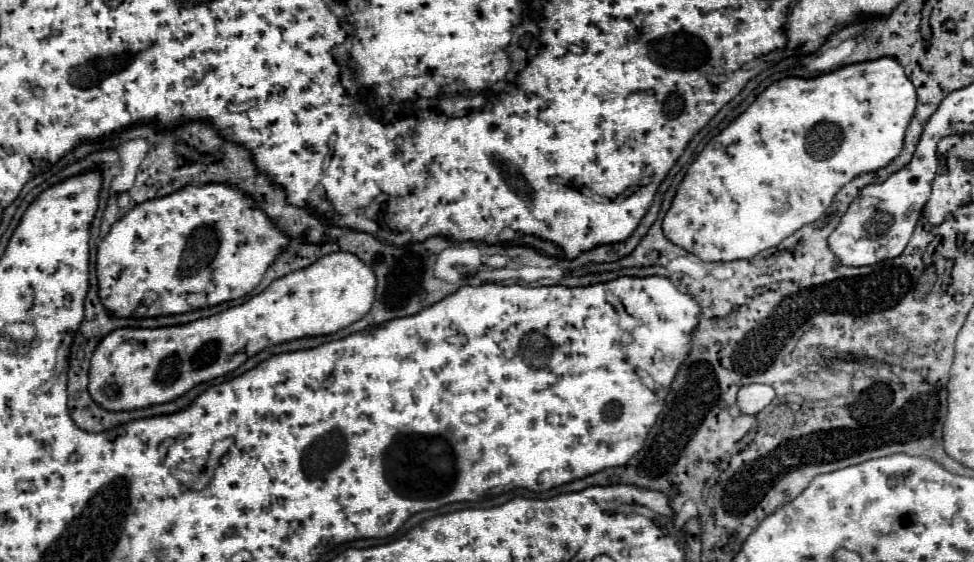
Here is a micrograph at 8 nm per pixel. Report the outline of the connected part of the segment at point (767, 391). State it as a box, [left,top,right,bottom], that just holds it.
[737,385,775,415]

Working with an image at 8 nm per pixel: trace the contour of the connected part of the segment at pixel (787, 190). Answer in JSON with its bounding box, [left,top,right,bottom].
[663,57,917,261]

